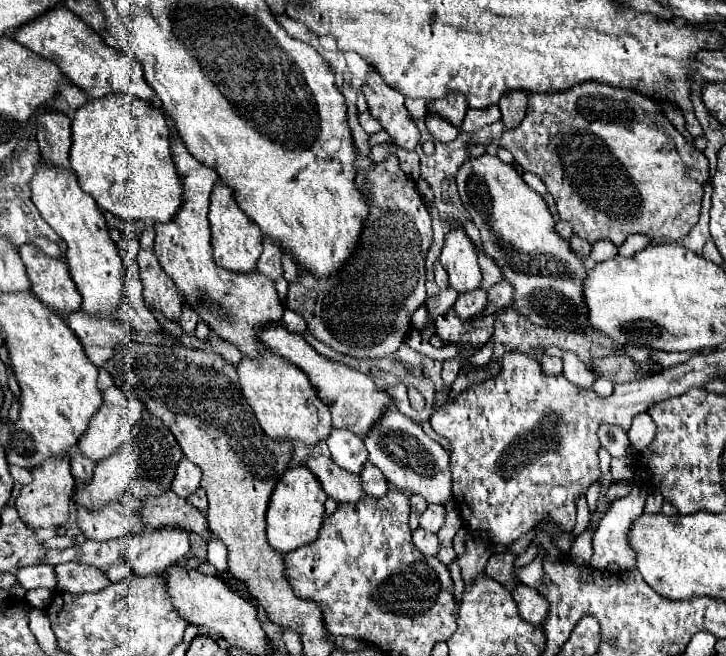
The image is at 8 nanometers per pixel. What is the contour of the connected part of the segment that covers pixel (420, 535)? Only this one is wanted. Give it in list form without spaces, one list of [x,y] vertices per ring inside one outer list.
[[[417,529],[417,531],[413,533],[413,543],[415,543],[415,547],[417,547],[423,555],[427,555],[427,557],[435,557],[435,555],[439,553],[439,549],[441,549],[437,535],[435,535],[435,533],[427,533],[427,531],[423,531],[423,529]]]

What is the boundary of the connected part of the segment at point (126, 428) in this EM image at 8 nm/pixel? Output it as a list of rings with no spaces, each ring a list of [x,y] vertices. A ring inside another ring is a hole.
[[[111,385],[109,389],[105,389],[103,391],[103,407],[99,409],[99,413],[95,413],[91,417],[89,429],[85,431],[83,439],[79,441],[81,453],[91,459],[97,459],[97,461],[113,455],[119,449],[119,445],[129,439],[129,433],[131,433],[133,425],[137,425],[141,421],[143,411],[145,411],[145,403],[141,399],[129,397],[121,387]]]

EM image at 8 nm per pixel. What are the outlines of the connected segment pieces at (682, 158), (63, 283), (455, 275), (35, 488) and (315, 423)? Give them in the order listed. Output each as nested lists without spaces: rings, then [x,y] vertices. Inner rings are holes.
[[[581,83],[563,93],[533,95],[521,125],[503,131],[499,145],[515,157],[523,171],[541,177],[555,199],[559,219],[571,225],[573,235],[591,245],[599,239],[621,245],[625,237],[633,233],[677,241],[683,239],[699,219],[703,185],[709,181],[709,163],[703,151],[689,145],[663,117],[659,103],[653,103],[637,91],[603,83]]]
[[[35,245],[19,247],[19,255],[27,267],[33,293],[47,307],[69,315],[81,307],[81,295],[63,259],[53,259],[39,251]]]
[[[459,227],[445,235],[441,265],[449,273],[449,287],[459,295],[479,289],[481,271],[477,265],[477,249]]]
[[[47,459],[41,467],[31,471],[33,481],[21,489],[21,495],[15,501],[19,519],[31,529],[45,527],[63,527],[71,515],[71,495],[73,495],[73,475],[69,469],[69,459]]]
[[[265,353],[261,359],[243,359],[237,365],[239,373],[239,385],[241,391],[255,411],[255,417],[261,425],[261,429],[277,441],[301,441],[307,447],[315,447],[321,441],[327,439],[331,433],[331,413],[327,405],[319,399],[319,393],[307,379],[299,367],[293,363],[287,363],[287,359],[279,355]]]

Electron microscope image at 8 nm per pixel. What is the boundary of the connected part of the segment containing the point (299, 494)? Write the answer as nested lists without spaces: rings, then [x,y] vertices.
[[[305,465],[287,469],[269,499],[267,541],[271,543],[271,547],[279,553],[287,553],[287,551],[295,551],[295,547],[313,543],[325,519],[325,501],[327,501],[327,493],[323,491],[319,479]]]

